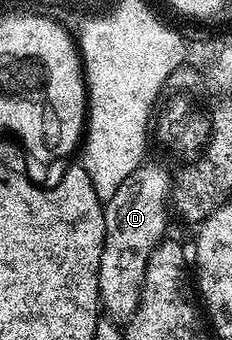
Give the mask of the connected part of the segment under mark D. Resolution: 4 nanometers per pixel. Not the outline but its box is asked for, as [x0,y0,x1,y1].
[98,162,170,322]

